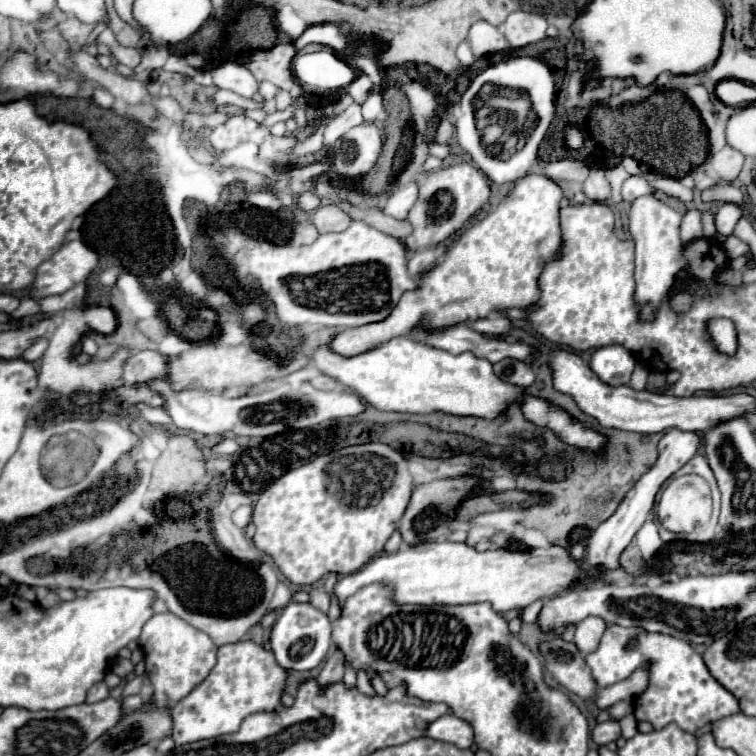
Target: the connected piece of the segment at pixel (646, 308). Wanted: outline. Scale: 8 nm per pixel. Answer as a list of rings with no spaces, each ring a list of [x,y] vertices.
[[[646,194],[632,202],[628,218],[630,236],[636,242],[636,300],[642,304],[642,318],[650,320],[654,318],[662,298],[668,294],[674,276],[680,268],[686,266],[682,260],[682,242],[678,232],[682,222],[682,208],[668,206],[658,196]]]

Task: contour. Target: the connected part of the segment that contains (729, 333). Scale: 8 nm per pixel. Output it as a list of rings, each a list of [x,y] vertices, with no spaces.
[[[726,318],[710,320],[708,330],[710,330],[710,336],[712,336],[712,342],[714,342],[716,350],[720,350],[724,354],[734,354],[736,352],[738,338],[736,338],[734,324],[730,320],[726,320]]]

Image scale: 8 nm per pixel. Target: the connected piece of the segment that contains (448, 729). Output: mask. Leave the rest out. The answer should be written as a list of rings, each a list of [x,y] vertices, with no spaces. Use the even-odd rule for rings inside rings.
[[[444,714],[442,718],[434,720],[428,726],[426,736],[454,744],[458,748],[470,748],[474,742],[474,730],[470,728],[470,724],[466,724],[466,720],[458,720],[458,716],[454,714]]]

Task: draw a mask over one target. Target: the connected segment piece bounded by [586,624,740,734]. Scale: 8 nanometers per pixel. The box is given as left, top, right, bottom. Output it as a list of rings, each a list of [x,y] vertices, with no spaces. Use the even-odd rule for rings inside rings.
[[[612,624],[606,628],[598,648],[586,654],[586,664],[590,666],[592,678],[600,688],[616,684],[628,678],[636,668],[646,666],[649,670],[649,684],[634,700],[634,716],[638,720],[650,722],[654,730],[662,730],[674,722],[684,732],[696,734],[706,724],[740,710],[738,700],[712,678],[702,656],[688,642],[674,636],[666,638],[662,634],[646,632],[644,628],[622,628]],[[666,640],[670,640],[670,644],[666,644]],[[642,712],[646,712],[646,716],[642,716]]]

